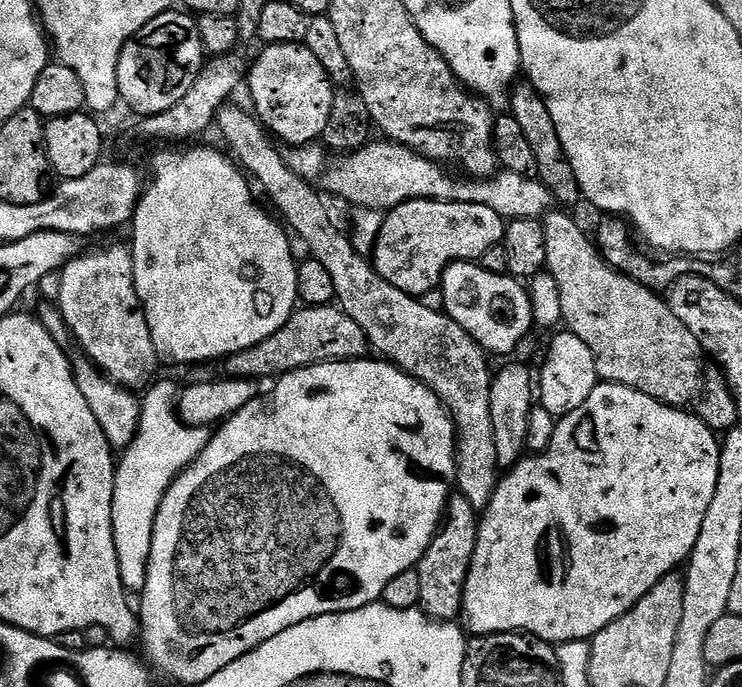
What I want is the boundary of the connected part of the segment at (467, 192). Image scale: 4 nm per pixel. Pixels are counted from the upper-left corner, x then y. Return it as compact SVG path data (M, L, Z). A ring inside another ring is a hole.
M387 138L373 139L356 152L329 154L323 143L317 142L289 147L283 155L286 166L290 166L298 178L319 186L329 197L337 196L356 208L391 210L411 200L445 200L490 206L490 210L510 221L518 218L540 220L548 215L554 204L550 190L546 190L541 180L522 178L522 174L503 170L487 178L451 176L445 165L419 156L414 150Z

